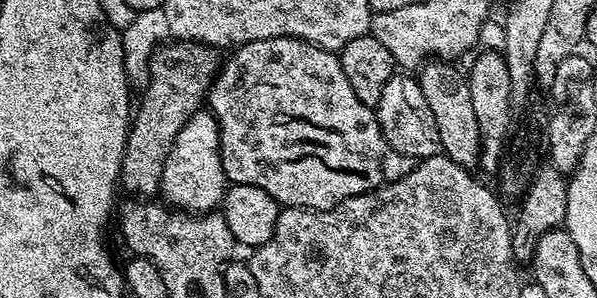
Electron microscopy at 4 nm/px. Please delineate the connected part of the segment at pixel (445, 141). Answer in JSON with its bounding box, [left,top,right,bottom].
[417,61,480,169]

